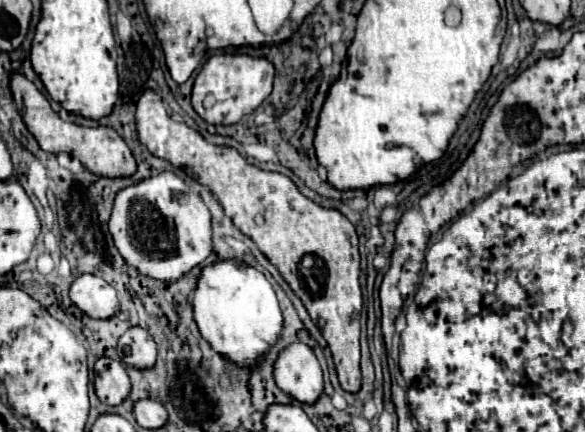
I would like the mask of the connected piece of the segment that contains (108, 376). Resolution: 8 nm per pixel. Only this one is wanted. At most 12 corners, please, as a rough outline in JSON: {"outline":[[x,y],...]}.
{"outline":[[100,357],[94,389],[102,403],[120,405],[130,393],[124,363]]}

